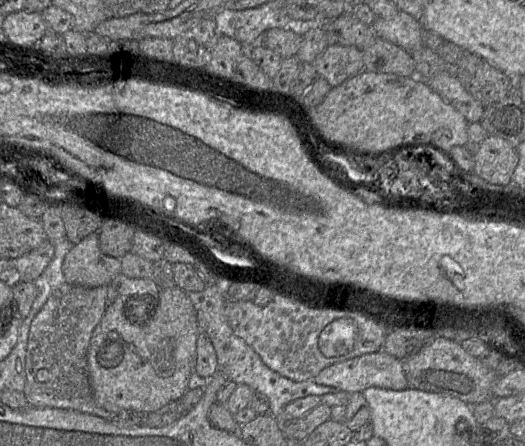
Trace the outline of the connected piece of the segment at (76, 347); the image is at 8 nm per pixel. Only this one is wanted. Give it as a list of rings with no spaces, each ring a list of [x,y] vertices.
[[[64,283],[56,288],[31,322],[25,360],[23,394],[29,406],[72,409],[92,414],[97,406],[88,372],[88,348],[92,333],[107,308],[107,286],[81,287]]]

